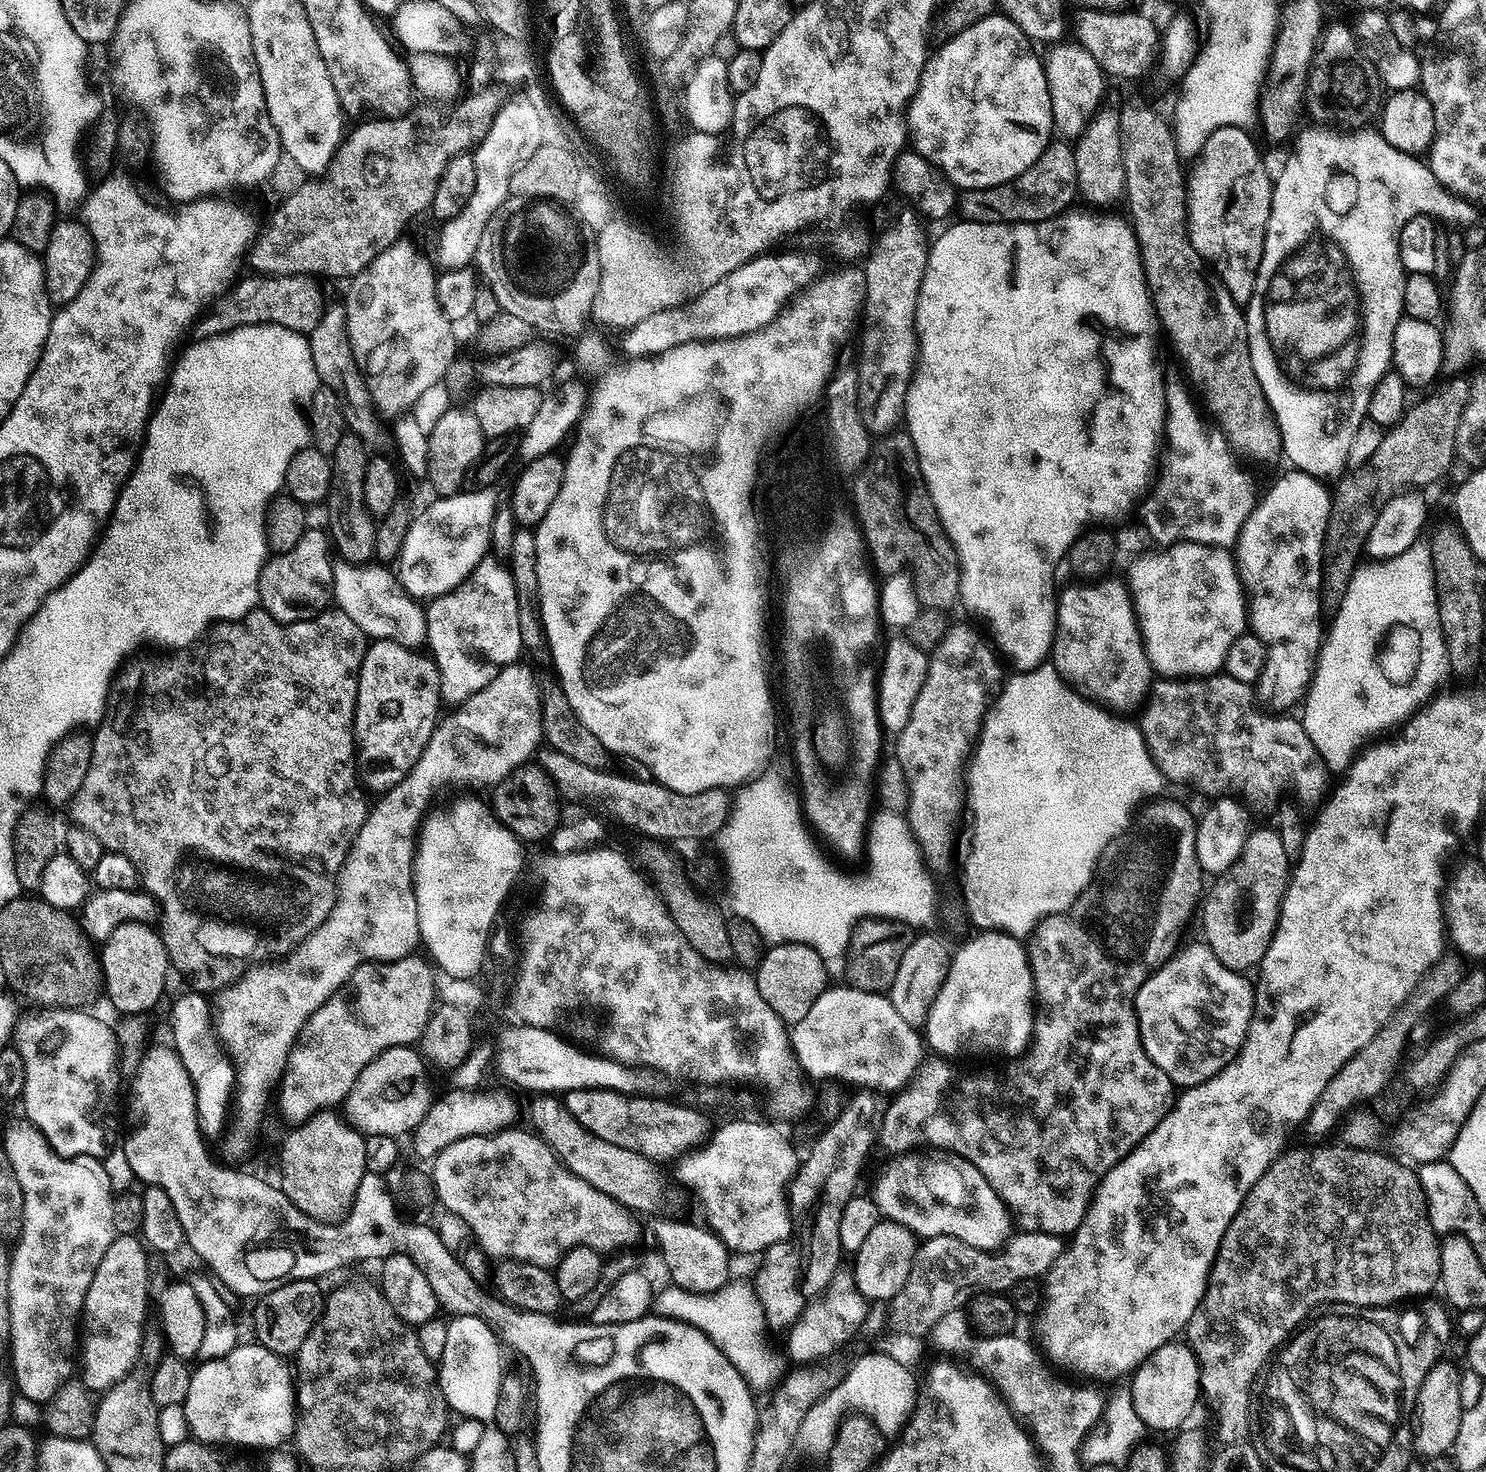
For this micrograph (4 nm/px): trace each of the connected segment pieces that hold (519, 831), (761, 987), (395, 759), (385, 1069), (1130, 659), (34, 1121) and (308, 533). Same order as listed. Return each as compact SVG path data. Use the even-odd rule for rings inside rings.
M529 762L522 765L520 768L515 768L501 784L495 785L495 787L491 789L490 795L492 795L492 800L490 799L490 807L493 814L500 819L501 824L505 824L513 834L520 837L521 841L547 841L552 830L561 821L562 812L561 810L558 810L560 804L562 805L561 797L557 793L556 785L552 777L544 771L539 763Z
M796 943L771 945L754 968L758 994L766 998L766 1006L770 1006L785 1025L793 1026L806 1018L810 1006L814 1006L816 999L829 987L828 968L826 961L810 946Z
M373 639L365 647L364 660L360 664L356 717L352 731L356 733L359 759L363 763L365 760L366 763L372 764L374 783L384 784L383 786L394 785L415 766L436 729L438 717L441 715L440 708L442 709L440 671L427 651L417 650L401 640Z
M411 1045L388 1047L360 1072L342 1104L346 1120L366 1136L401 1136L416 1128L432 1103L423 1055Z
M1123 579L1059 589L1050 658L1064 679L1089 698L1120 710L1128 710L1124 708L1139 705L1145 699L1154 673L1136 620L1132 593Z
M45 1007L16 1021L14 1046L26 1062L23 1115L62 1157L103 1157L104 1115L116 1092L118 1055L113 1029L75 1007Z
M310 526L285 552L269 555L258 582L259 607L283 624L307 620L327 609L333 603L332 569L334 548L323 527Z

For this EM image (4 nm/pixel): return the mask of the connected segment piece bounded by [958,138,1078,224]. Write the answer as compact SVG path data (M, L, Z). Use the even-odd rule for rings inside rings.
M1056 138L1048 143L1046 150L1038 158L1038 162L1034 162L1034 166L1018 174L1018 178L998 186L969 188L961 191L958 196L958 212L963 219L983 224L1037 224L1069 211L1073 207L1072 199L1075 201L1077 196L1076 154L1073 145L1067 139Z

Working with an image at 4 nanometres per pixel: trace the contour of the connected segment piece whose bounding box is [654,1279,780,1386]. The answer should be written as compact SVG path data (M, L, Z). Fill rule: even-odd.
M733 1279L716 1292L700 1295L687 1292L686 1289L667 1286L655 1293L654 1308L659 1315L671 1320L681 1320L684 1324L693 1324L718 1350L726 1354L728 1361L740 1371L749 1385L768 1384L780 1368L780 1360L764 1345L760 1334L762 1313L760 1300L756 1297L755 1287L748 1280Z

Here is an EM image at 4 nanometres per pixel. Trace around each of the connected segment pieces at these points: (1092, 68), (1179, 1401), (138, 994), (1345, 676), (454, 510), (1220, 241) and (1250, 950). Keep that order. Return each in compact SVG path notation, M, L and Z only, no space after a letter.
M1057 43L1053 47L1056 49L1046 56L1048 89L1052 94L1052 123L1055 131L1064 138L1079 138L1092 123L1096 113L1101 111L1106 73L1079 43L1068 43Z
M1184 1342L1164 1344L1154 1350L1154 1354L1150 1354L1131 1373L1130 1380L1134 1410L1138 1410L1138 1418L1142 1418L1148 1430L1179 1429L1185 1423L1183 1420L1191 1414L1196 1399L1199 1401L1202 1396L1199 1368L1192 1349Z
M129 922L118 926L103 941L99 949L99 969L102 988L108 991L108 1000L120 1014L148 1014L160 1000L164 983L170 973L170 961L164 940L155 927L144 922Z
M1417 542L1397 557L1366 562L1357 567L1333 616L1336 617L1327 625L1320 655L1316 658L1316 670L1312 674L1312 683L1308 685L1308 694L1302 701L1302 723L1314 750L1320 755L1320 763L1329 773L1340 774L1370 738L1367 736L1387 724L1399 725L1407 720L1441 687L1440 679L1446 671L1448 658L1447 642L1439 621L1439 600L1429 545Z
M492 488L461 490L454 495L439 496L422 511L415 513L406 538L397 555L394 571L397 580L408 596L418 602L430 602L459 586L476 568L482 557L488 554L490 534L496 507L500 497Z
M1240 126L1219 128L1206 138L1206 158L1198 170L1190 170L1186 176L1188 189L1188 237L1198 254L1206 261L1215 279L1237 302L1246 302L1254 294L1254 282L1258 266L1262 262L1262 250L1266 238L1266 226L1272 209L1273 177L1256 149L1256 144Z
M1268 826L1268 828L1256 828L1253 827L1251 831L1248 833L1248 837L1246 838L1246 842L1242 846L1242 854L1238 854L1238 858L1225 870L1225 872L1219 873L1215 877L1216 880L1210 887L1207 889L1206 895L1203 897L1202 906L1204 902L1204 936L1203 939L1206 941L1209 948L1211 948L1212 953L1218 958L1218 962L1222 962L1222 966L1226 966L1230 970L1234 970L1235 972L1244 974L1249 970L1247 968L1255 969L1261 962L1262 958L1266 954L1266 950L1270 946L1270 942L1272 941L1272 935L1274 934L1274 930L1276 929L1276 923L1278 922L1278 918L1280 917L1280 907L1282 906L1282 898L1286 894L1286 890L1288 889L1288 878L1290 875L1290 863L1287 858L1287 854L1285 851L1285 847L1282 846L1282 838L1279 836L1275 827Z

